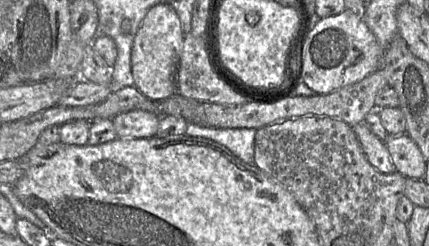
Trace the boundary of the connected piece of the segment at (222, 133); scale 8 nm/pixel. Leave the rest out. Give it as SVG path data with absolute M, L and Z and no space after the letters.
M188 123L185 135L211 139L227 147L246 163L255 163L255 128L214 128Z

